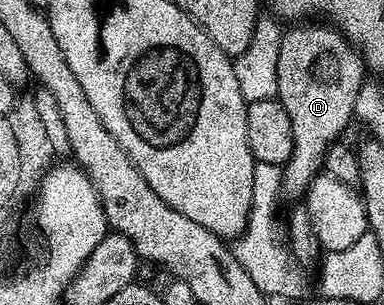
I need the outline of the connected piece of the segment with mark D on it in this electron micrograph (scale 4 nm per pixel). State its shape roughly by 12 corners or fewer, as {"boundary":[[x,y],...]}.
{"boundary":[[290,27],[275,95],[293,152],[283,187],[300,196],[344,136],[366,82],[336,27]]}

